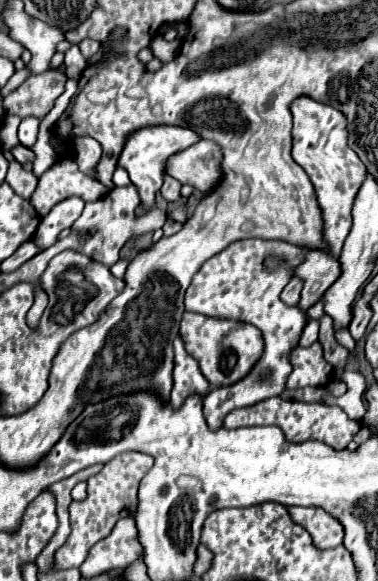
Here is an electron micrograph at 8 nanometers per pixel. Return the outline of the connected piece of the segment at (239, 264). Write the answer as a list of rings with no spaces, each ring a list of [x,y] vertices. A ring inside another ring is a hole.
[[[246,238],[246,240],[236,240],[234,244],[226,246],[222,252],[212,256],[208,262],[200,266],[196,276],[192,278],[192,284],[186,292],[186,310],[210,316],[210,318],[224,318],[224,320],[242,320],[254,324],[266,342],[266,350],[262,360],[254,366],[254,370],[238,380],[232,386],[226,388],[216,388],[204,398],[204,420],[210,430],[222,428],[222,420],[228,412],[236,408],[246,408],[252,406],[260,400],[278,396],[284,390],[286,378],[292,372],[292,364],[288,360],[290,348],[298,344],[300,332],[306,324],[306,314],[298,308],[290,308],[280,300],[282,288],[288,284],[292,278],[290,264],[300,264],[302,262],[302,248],[282,242],[282,240],[260,240],[260,238]],[[268,254],[276,254],[284,260],[284,264],[268,272],[264,268],[264,258]]]

